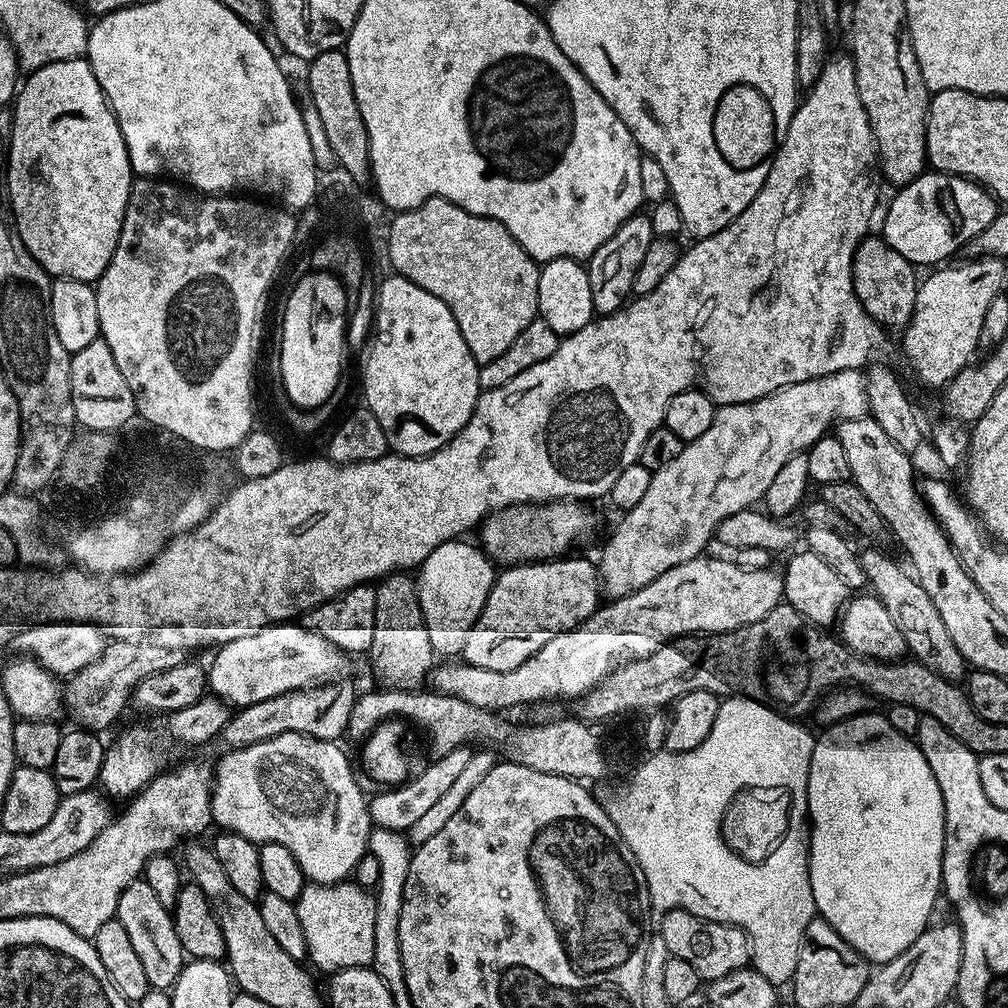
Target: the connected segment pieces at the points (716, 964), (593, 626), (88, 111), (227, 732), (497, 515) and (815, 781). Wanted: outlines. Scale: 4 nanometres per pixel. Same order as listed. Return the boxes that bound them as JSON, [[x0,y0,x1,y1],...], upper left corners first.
[[658,908,750,982],[430,555,784,714],[6,59,134,282],[222,678,358,749],[479,499,592,566],[808,710,944,966]]

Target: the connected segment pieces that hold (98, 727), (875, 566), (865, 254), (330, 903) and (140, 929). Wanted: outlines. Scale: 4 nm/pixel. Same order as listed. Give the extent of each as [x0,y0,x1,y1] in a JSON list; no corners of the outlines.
[[62,638,186,734],[859,548,966,682],[852,234,918,330],[294,880,376,974],[115,879,186,989]]

